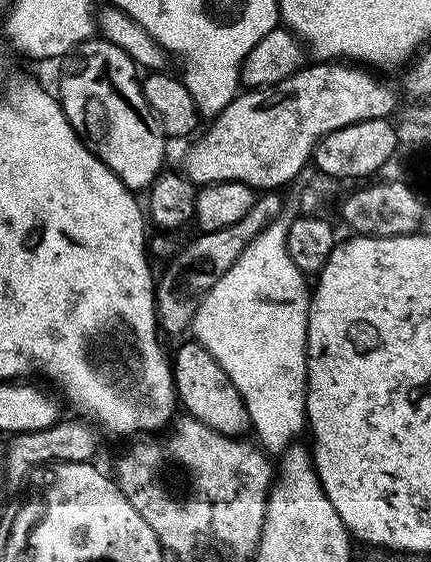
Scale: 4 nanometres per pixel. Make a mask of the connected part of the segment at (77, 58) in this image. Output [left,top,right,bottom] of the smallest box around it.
[59,37,167,193]

